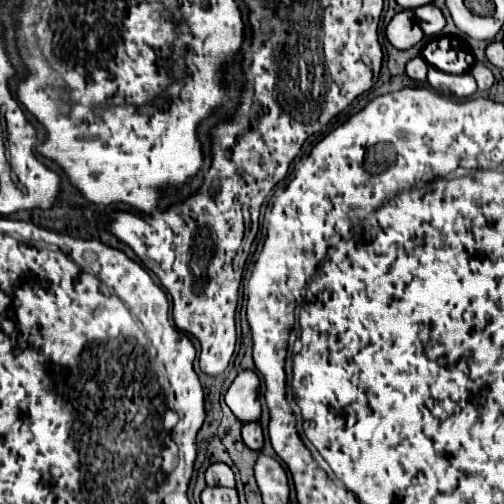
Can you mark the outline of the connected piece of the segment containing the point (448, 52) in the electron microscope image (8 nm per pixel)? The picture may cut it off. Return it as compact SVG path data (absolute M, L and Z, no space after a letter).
M444 36L443 38L432 40L422 50L421 56L429 65L441 71L462 74L469 70L475 61L469 48L465 45L462 41L452 36Z

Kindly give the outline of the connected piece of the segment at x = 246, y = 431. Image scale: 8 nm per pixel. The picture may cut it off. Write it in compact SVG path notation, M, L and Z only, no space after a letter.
M259 423L243 425L243 441L253 451L261 451L263 449L263 431L261 431Z

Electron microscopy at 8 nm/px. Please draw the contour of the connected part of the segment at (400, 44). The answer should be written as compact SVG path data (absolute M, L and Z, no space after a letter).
M405 9L397 13L391 23L387 25L387 39L397 47L397 49L411 49L423 39L423 31L417 25L415 13L411 9Z

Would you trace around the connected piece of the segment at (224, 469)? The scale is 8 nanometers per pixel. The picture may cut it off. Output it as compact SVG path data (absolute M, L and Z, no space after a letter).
M213 463L205 473L205 481L209 487L235 487L235 473L225 463Z

